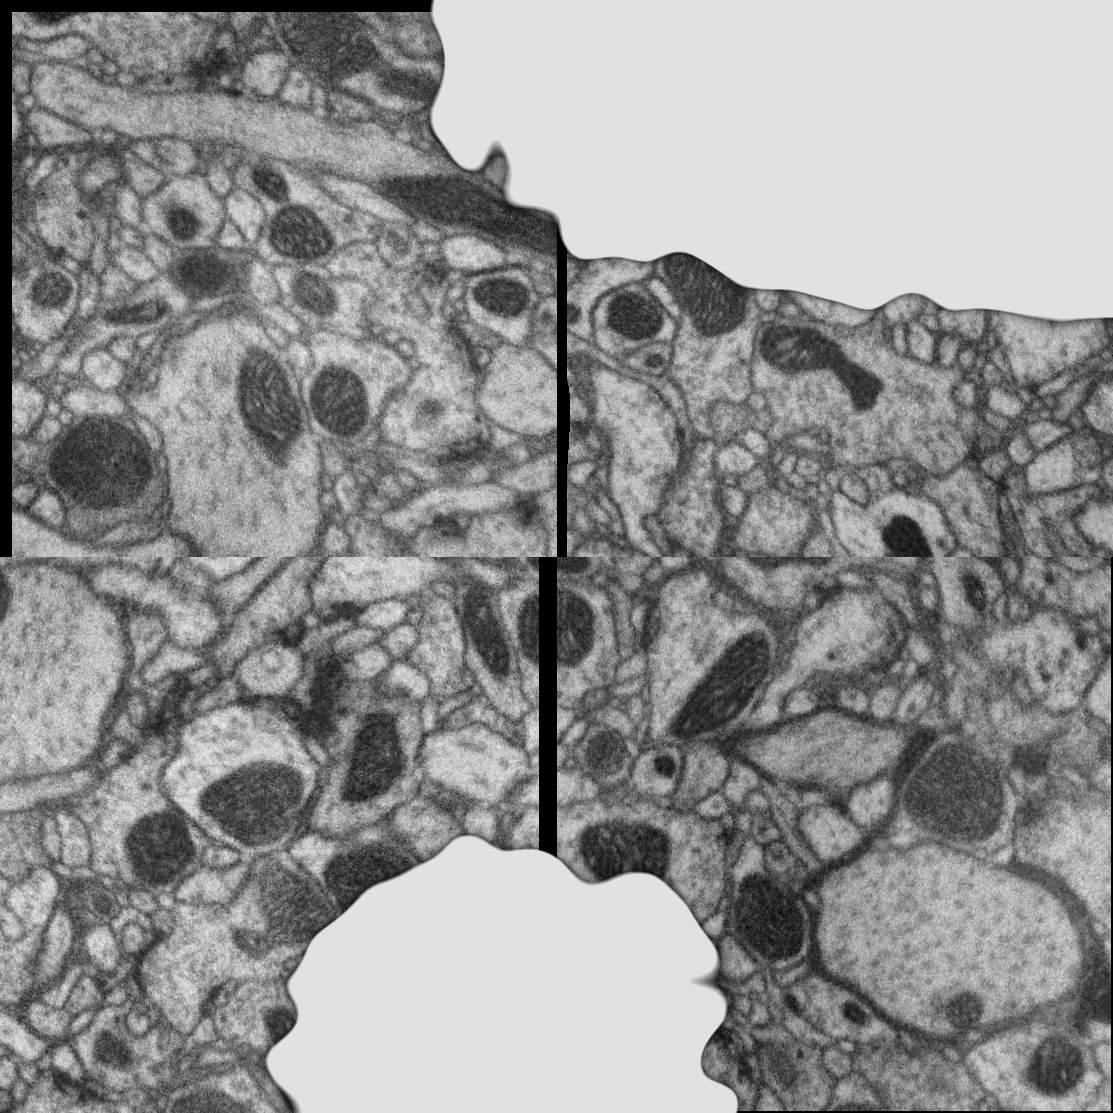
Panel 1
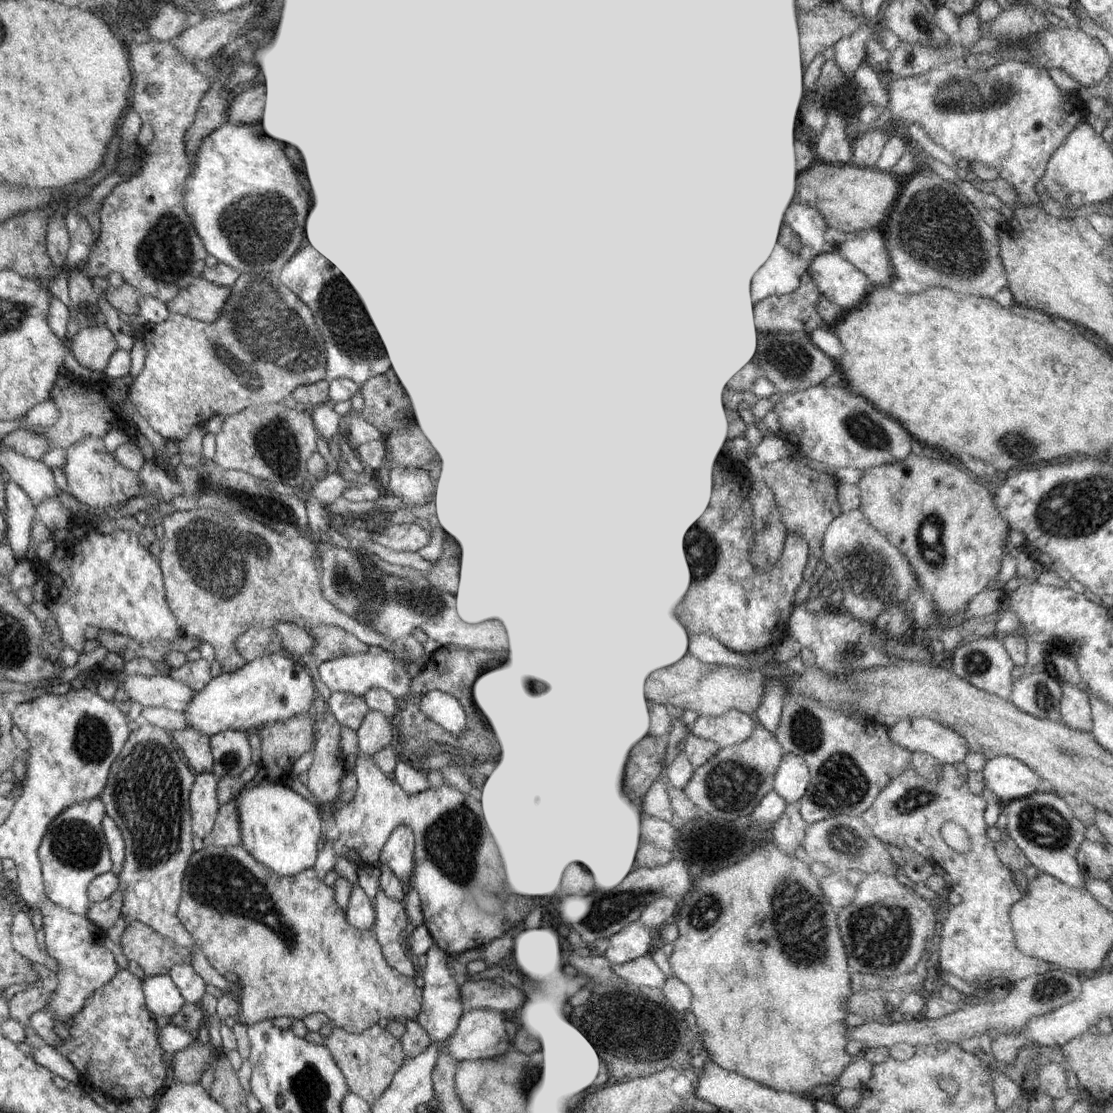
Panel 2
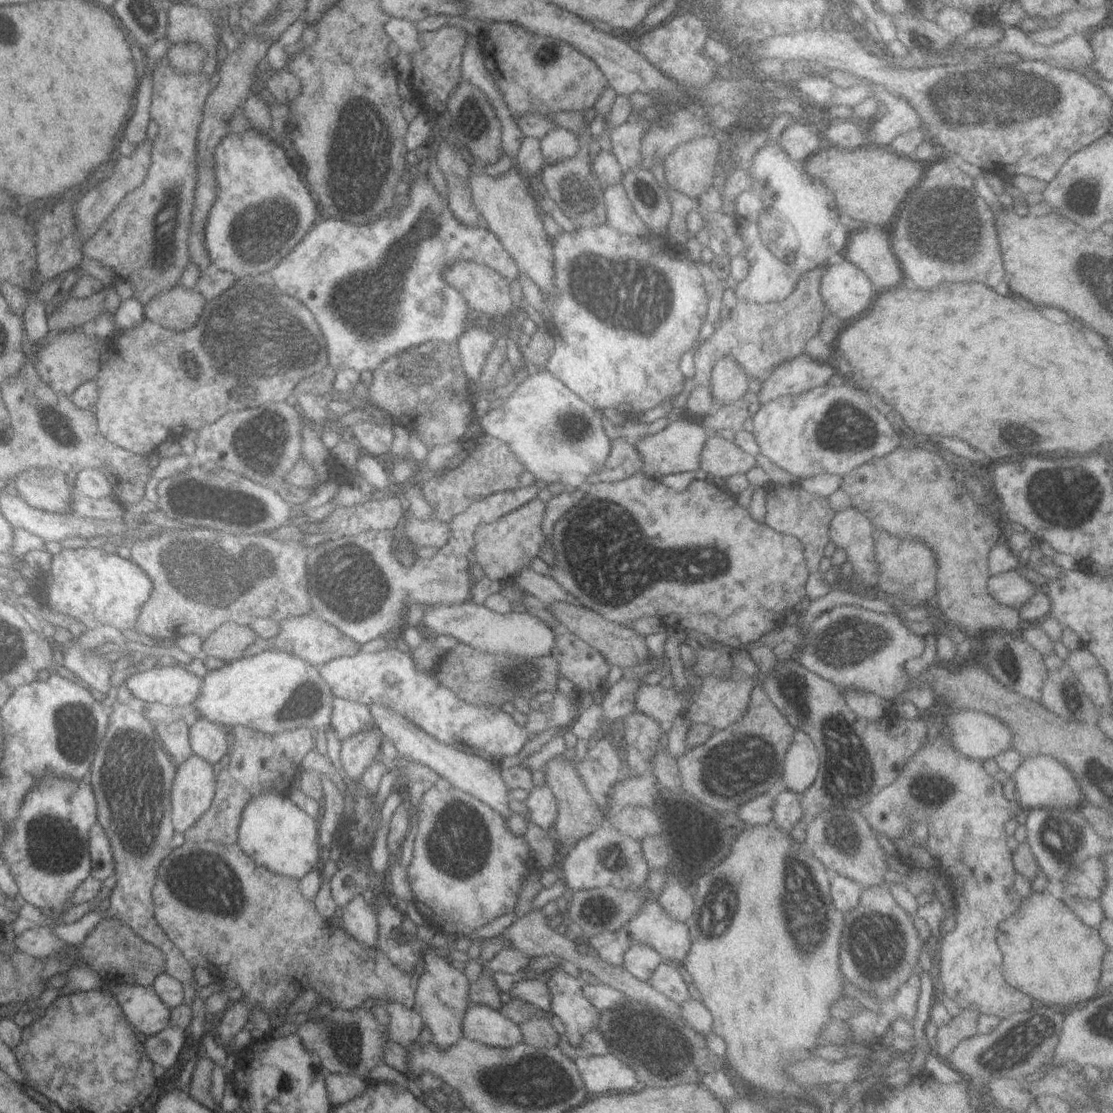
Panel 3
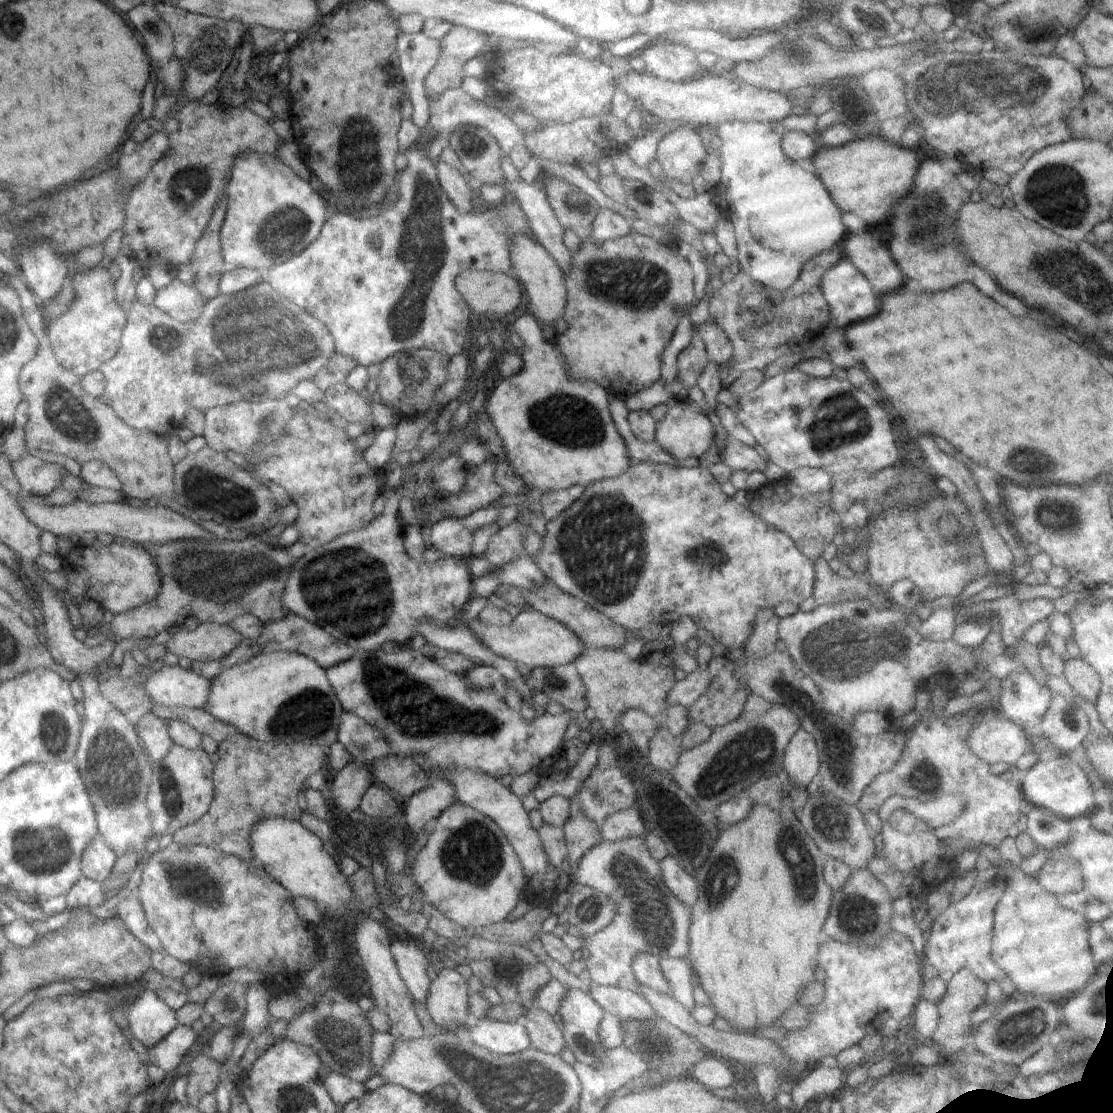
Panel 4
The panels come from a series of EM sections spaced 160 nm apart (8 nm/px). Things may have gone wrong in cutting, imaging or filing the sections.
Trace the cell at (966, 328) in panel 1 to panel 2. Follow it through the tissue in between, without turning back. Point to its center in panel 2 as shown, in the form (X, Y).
(399, 854)

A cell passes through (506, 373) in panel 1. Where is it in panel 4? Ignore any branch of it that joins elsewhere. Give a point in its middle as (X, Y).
(1045, 949)

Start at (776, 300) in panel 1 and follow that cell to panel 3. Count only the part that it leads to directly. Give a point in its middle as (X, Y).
(193, 790)

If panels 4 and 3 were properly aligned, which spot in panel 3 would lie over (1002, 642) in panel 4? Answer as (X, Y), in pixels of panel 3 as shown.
(1001, 627)

